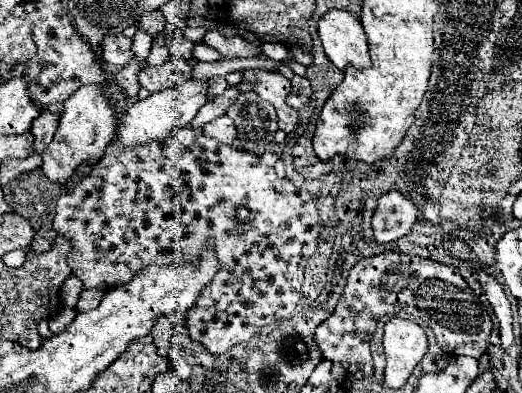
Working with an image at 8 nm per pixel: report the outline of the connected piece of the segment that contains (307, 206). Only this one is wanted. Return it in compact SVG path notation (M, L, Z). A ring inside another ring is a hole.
M183 127L169 139L133 151L109 145L93 175L77 183L71 193L59 197L53 225L57 233L69 237L73 243L69 267L73 275L83 281L83 287L105 283L107 289L133 279L133 275L149 263L195 263L201 247L205 247L211 237L217 237L217 257L225 267L221 267L217 279L201 291L197 303L185 315L191 339L203 343L213 355L249 341L263 327L285 325L285 319L299 303L305 265L315 253L319 237L319 215L307 191L297 189L287 179L277 179L275 169L263 165L257 155L217 143L201 131L195 133L191 127ZM241 205L253 211L253 223L249 223L245 235L239 237L235 235L237 227L233 227L233 211Z

